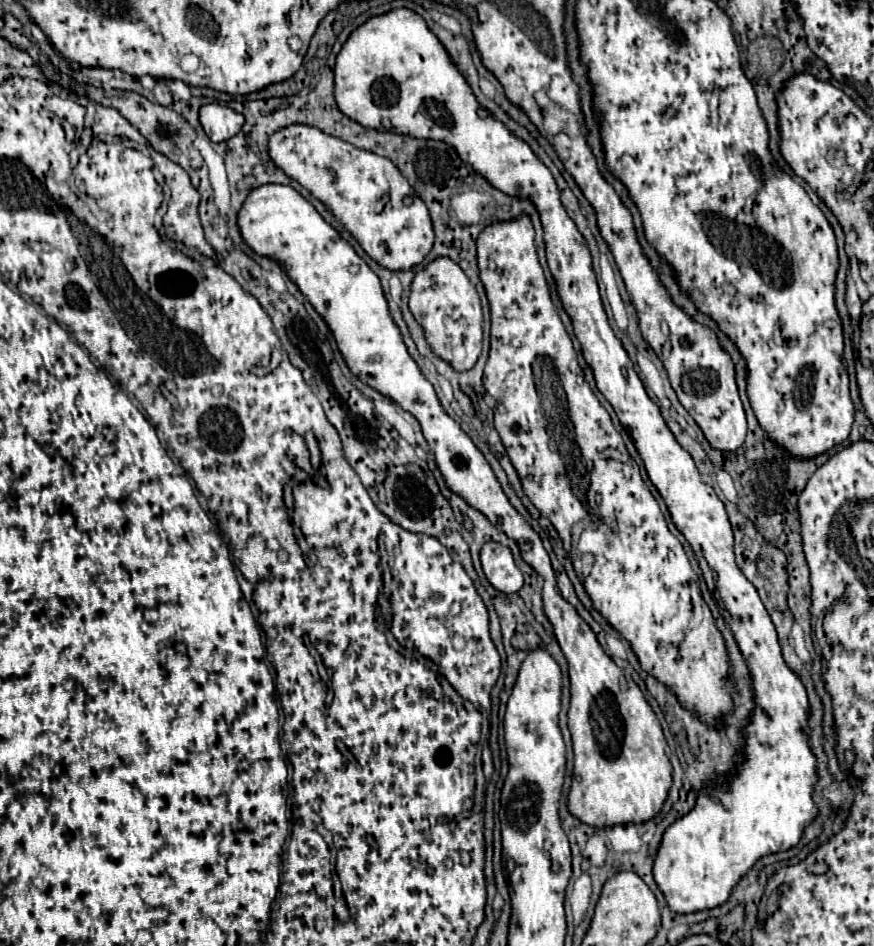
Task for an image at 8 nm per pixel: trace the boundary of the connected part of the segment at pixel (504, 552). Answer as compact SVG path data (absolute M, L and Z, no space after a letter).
M487 542L481 548L481 566L489 584L504 594L518 592L523 586L523 574L513 562L513 554L499 542Z

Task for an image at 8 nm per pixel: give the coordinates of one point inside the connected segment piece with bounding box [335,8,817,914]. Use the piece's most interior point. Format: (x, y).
(392, 67)

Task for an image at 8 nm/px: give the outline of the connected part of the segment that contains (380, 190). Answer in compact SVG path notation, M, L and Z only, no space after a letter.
M289 126L287 130L275 132L269 142L269 156L289 178L299 180L303 188L307 188L315 198L319 198L329 208L379 266L393 272L409 270L421 264L425 256L431 252L435 234L429 210L389 158L377 156L367 150L359 150L349 142L323 134L321 130L315 130L311 126Z

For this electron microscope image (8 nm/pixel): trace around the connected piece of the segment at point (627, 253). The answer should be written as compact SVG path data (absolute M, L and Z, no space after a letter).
M549 134L549 144L557 152L559 160L565 164L565 170L573 176L589 204L595 208L597 226L607 242L617 268L623 276L631 302L639 316L639 330L643 340L655 350L657 358L663 362L671 388L675 390L683 408L691 414L695 424L701 428L705 440L711 448L721 452L733 452L745 442L747 420L745 410L737 394L735 370L731 366L729 354L725 354L715 338L715 334L693 322L681 308L677 308L667 296L665 288L659 284L655 270L649 260L643 256L641 246L637 242L637 234L633 228L633 220L629 210L621 204L615 190L599 176L595 158L587 148L583 136L567 136L567 134Z

